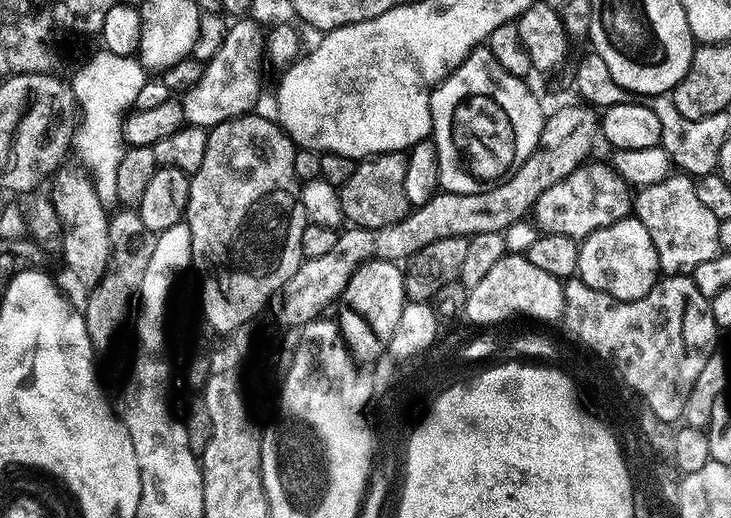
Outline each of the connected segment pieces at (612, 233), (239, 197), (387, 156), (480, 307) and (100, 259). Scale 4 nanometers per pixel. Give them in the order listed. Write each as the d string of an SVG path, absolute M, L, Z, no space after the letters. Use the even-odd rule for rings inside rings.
M635 218L619 220L605 228L594 230L586 239L579 241L580 253L576 267L578 278L594 290L602 290L619 300L637 300L642 294L650 294L662 273L658 262L658 250L650 242L646 226Z
M256 115L230 118L208 129L206 155L202 157L202 166L198 166L198 170L191 173L188 182L188 205L184 211L187 223L193 226L201 224L194 236L194 260L197 265L205 259L213 264L216 256L220 256L220 248L224 248L224 240L232 236L232 228L240 224L240 216L244 216L244 208L248 208L248 200L256 200L260 192L268 192L268 188L276 188L276 184L288 184L288 180L298 180L294 172L297 145L292 143L288 133L275 119L267 120L264 116Z
M386 152L382 156L365 158L356 165L354 174L340 190L344 219L357 228L381 228L402 222L410 211L406 198L406 162L404 152Z
M505 254L478 286L468 289L463 319L472 324L500 324L511 316L529 316L532 320L556 320L564 315L564 287L554 274L534 266L527 255Z
M61 171L55 177L50 199L63 223L64 260L68 268L86 286L99 284L112 262L112 242L108 221L109 209L101 203L87 175Z

